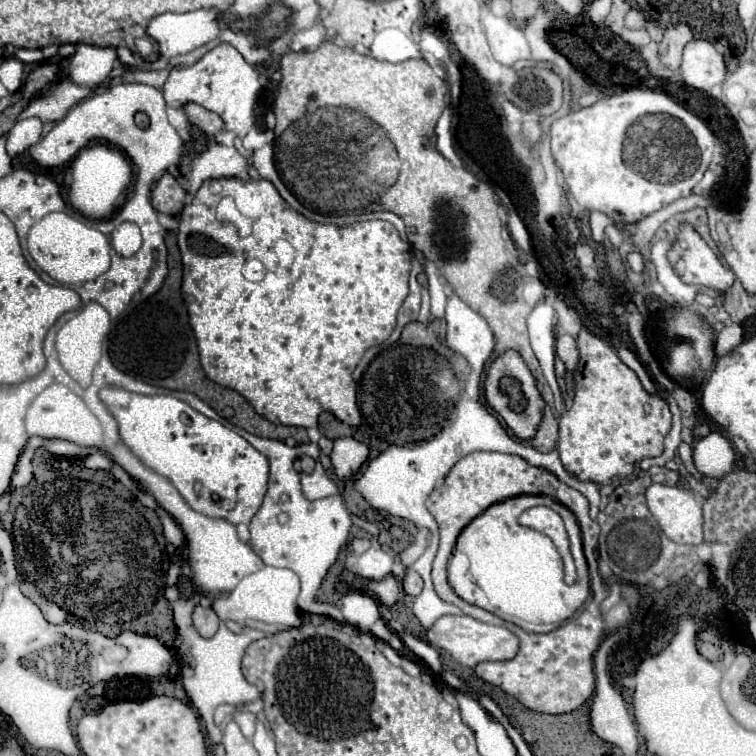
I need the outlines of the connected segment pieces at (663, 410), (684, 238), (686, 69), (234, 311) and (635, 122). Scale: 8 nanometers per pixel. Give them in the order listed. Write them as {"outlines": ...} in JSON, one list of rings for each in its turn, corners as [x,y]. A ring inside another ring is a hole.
{"outlines":[[[[582,330],[578,334],[580,362],[576,366],[576,392],[572,408],[562,416],[562,434],[558,454],[564,468],[582,482],[612,484],[614,478],[626,478],[642,458],[660,456],[664,436],[670,432],[672,414],[668,402],[648,394],[638,376],[618,358],[612,346],[598,336]],[[650,402],[652,412],[646,416],[642,406]]],[[[680,224],[676,244],[672,244],[668,252],[668,260],[674,272],[686,284],[726,292],[736,280],[734,272],[720,262],[718,254],[700,238],[700,234],[690,224]]],[[[692,40],[684,48],[682,80],[686,86],[708,92],[726,78],[724,56],[708,40]]],[[[220,178],[220,180],[208,180],[204,186],[198,190],[196,198],[188,208],[182,210],[180,214],[180,232],[178,232],[178,246],[183,268],[182,294],[187,312],[198,342],[198,352],[200,352],[200,364],[206,372],[206,376],[222,386],[228,386],[242,394],[252,408],[268,418],[274,424],[284,424],[284,426],[302,426],[302,428],[312,428],[318,424],[318,416],[322,412],[332,412],[340,422],[348,426],[360,426],[360,410],[356,404],[356,384],[352,380],[352,372],[362,360],[364,352],[372,346],[382,344],[388,340],[392,330],[396,328],[396,314],[398,308],[402,306],[404,298],[408,296],[408,276],[412,268],[412,246],[404,242],[398,234],[398,230],[384,220],[368,220],[368,222],[356,222],[348,226],[334,226],[334,224],[316,224],[306,220],[304,216],[296,214],[278,194],[272,182],[268,180],[240,180],[240,178]],[[224,196],[234,196],[238,202],[238,208],[244,216],[250,216],[254,220],[252,224],[252,234],[250,236],[240,236],[236,228],[230,224],[224,224],[216,218],[216,206]],[[288,286],[294,286],[288,290]]],[[[630,88],[556,120],[550,128],[550,146],[554,162],[562,170],[574,200],[584,210],[598,210],[608,214],[614,222],[634,224],[678,198],[692,194],[710,166],[716,138],[704,120],[674,102],[666,92]]]]}

